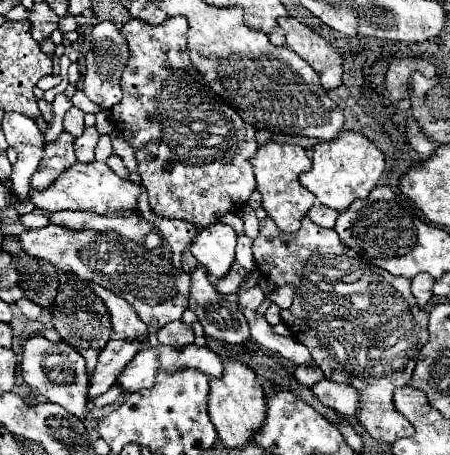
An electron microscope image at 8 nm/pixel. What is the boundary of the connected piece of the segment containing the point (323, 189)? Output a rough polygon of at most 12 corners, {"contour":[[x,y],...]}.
{"contour":[[344,131],[314,147],[300,183],[342,213],[384,171],[382,151]]}

